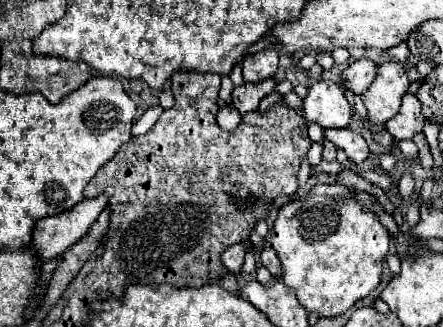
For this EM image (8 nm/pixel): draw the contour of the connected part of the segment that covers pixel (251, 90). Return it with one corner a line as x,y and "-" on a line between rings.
268,78
268,80
256,82
256,84
244,82
242,86
234,88
234,92
232,92
232,106
234,106
240,114
248,114
248,112
252,112
252,110
258,110
260,100
262,100
264,96
268,96
268,94
276,88
276,84
278,84
276,78

